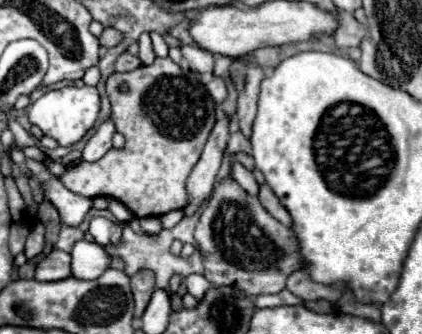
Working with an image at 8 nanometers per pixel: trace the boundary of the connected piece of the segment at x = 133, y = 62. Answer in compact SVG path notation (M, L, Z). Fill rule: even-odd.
M123 52L123 54L115 60L115 70L117 70L117 72L131 72L131 70L135 70L135 68L139 68L139 66L141 66L139 58L133 56L133 54L129 54L129 52Z

